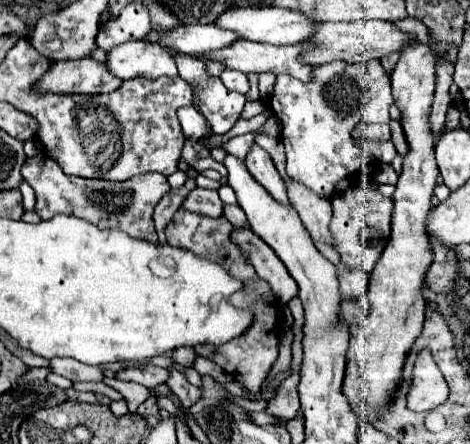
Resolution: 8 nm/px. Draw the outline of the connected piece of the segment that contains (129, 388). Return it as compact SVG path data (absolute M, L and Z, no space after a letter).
M106 379L104 383L108 383L110 387L114 387L116 391L120 391L124 395L124 399L128 401L128 409L130 413L136 413L138 405L144 403L152 393L148 387L132 383L132 381L120 381L120 379Z

